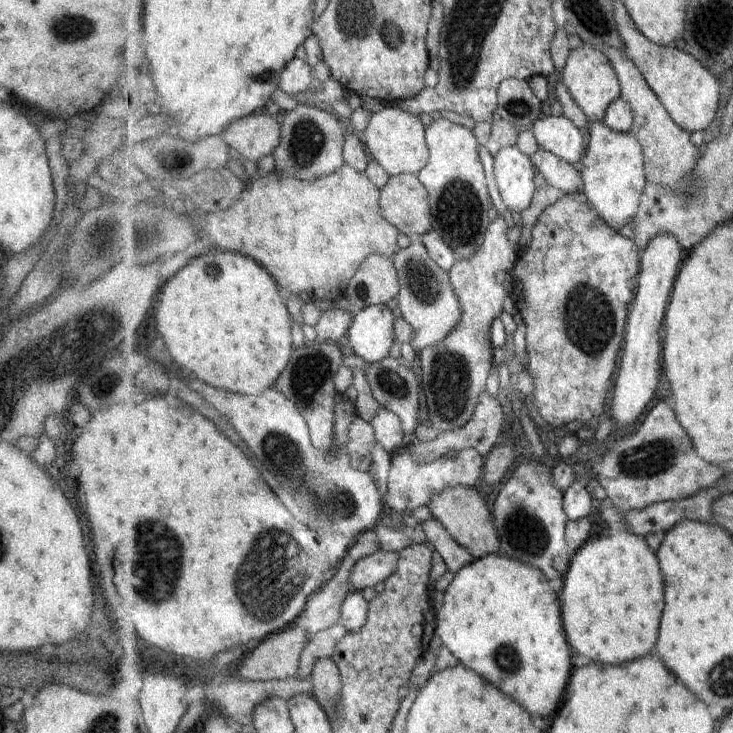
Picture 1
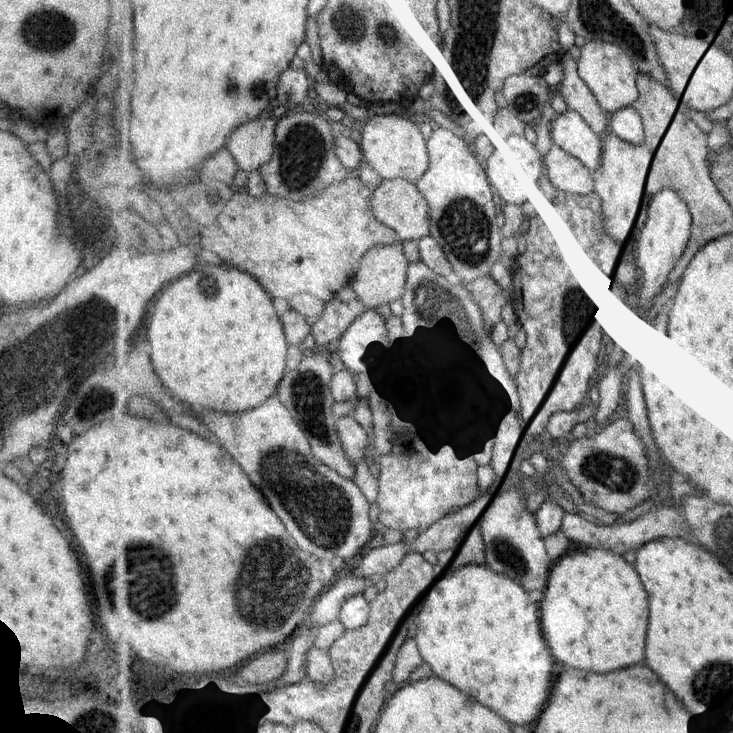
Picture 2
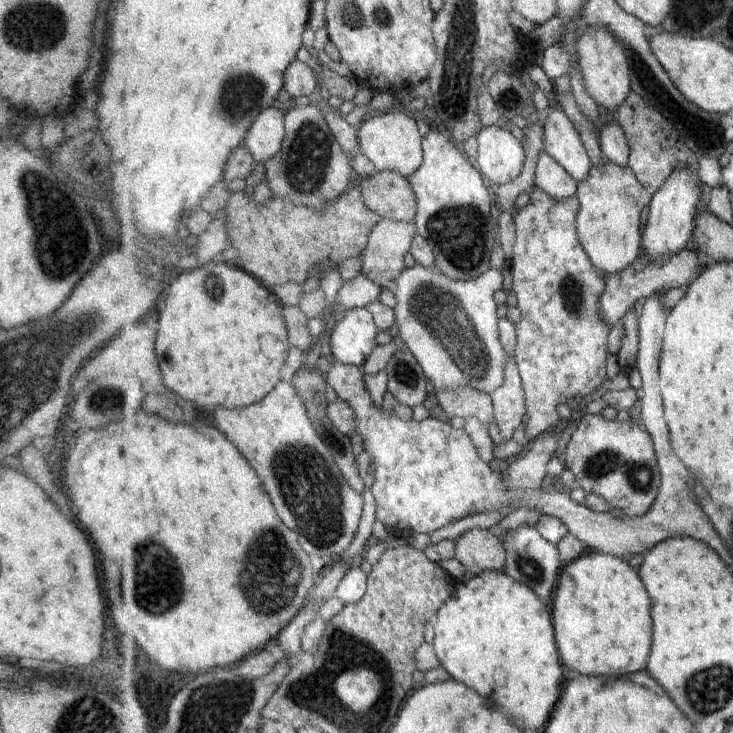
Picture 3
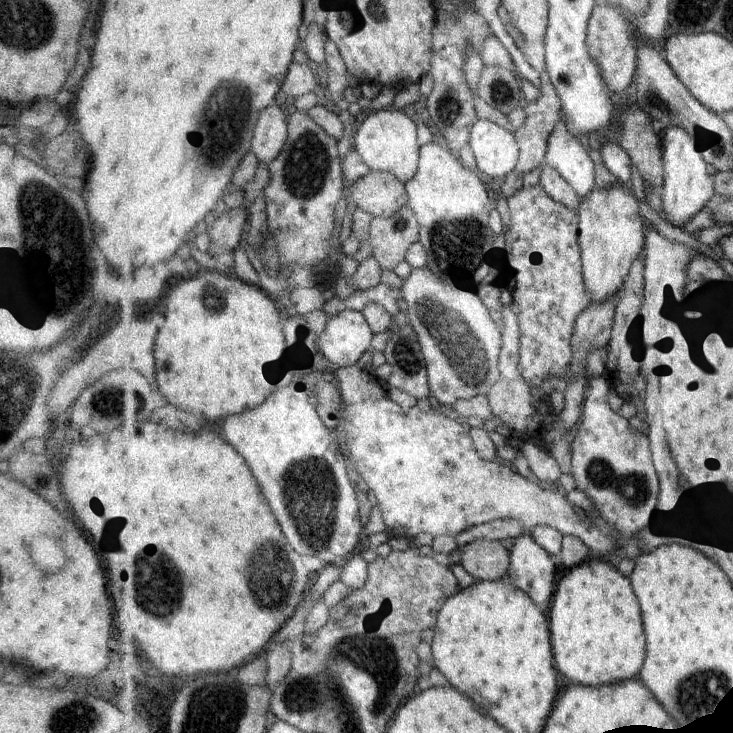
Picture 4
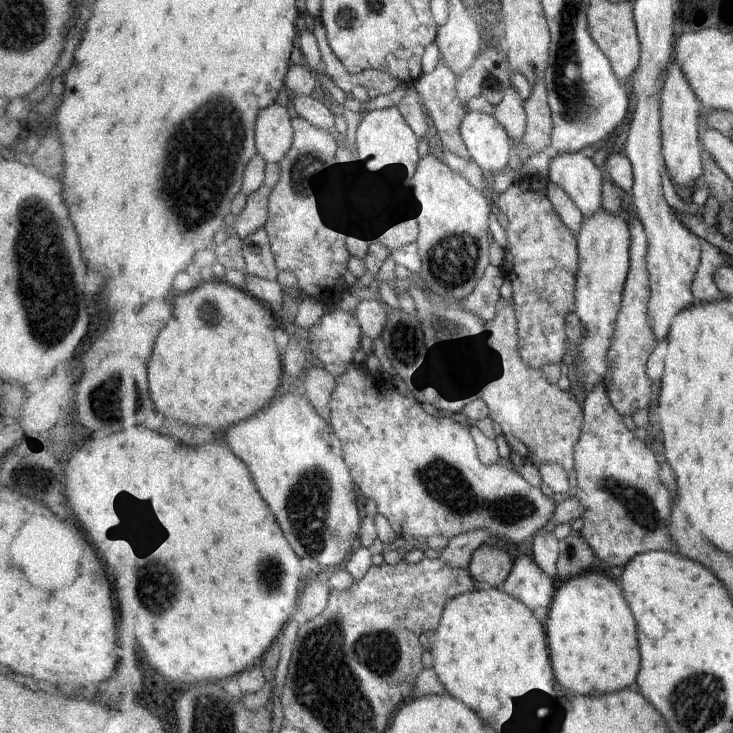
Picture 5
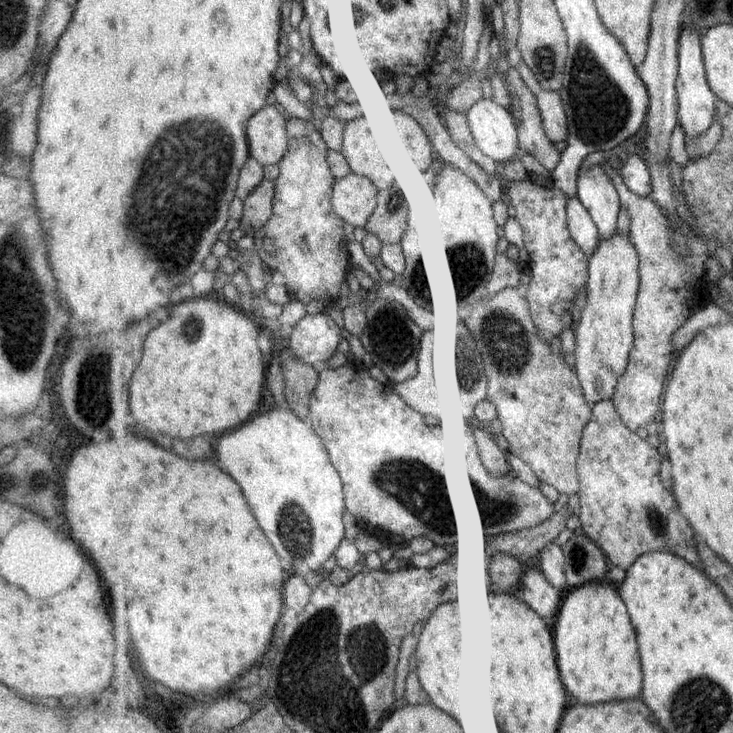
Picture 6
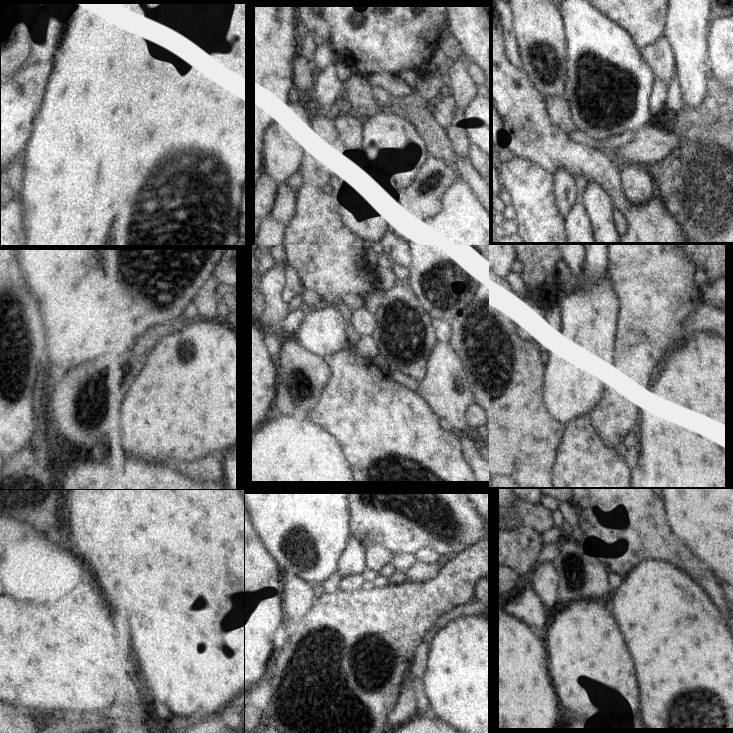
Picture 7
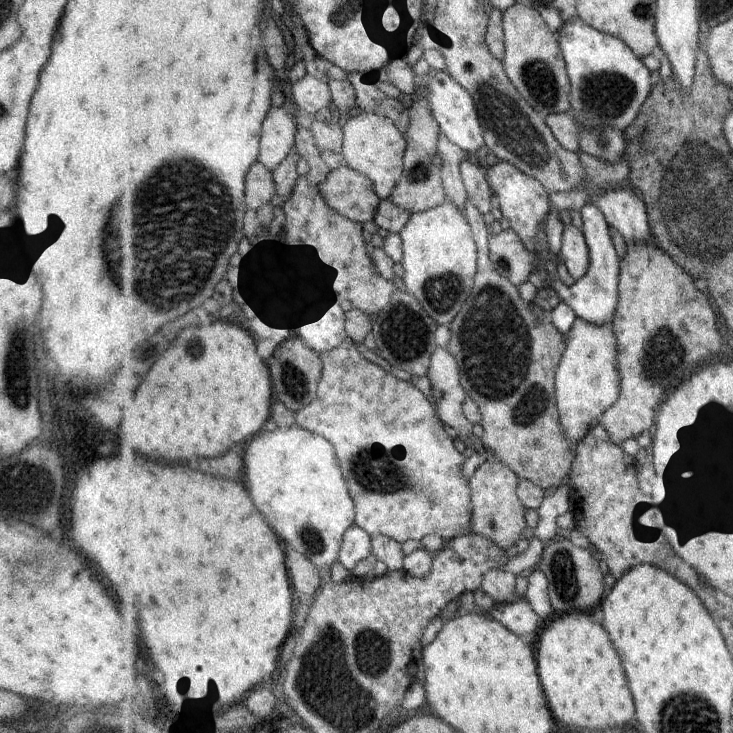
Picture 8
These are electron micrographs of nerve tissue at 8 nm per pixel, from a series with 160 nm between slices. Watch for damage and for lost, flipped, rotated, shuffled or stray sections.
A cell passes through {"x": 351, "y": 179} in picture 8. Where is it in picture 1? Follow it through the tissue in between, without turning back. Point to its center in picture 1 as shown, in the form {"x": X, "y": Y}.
{"x": 405, "y": 201}

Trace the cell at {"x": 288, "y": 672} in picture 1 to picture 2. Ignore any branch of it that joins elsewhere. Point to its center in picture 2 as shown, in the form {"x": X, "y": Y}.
{"x": 265, "y": 669}

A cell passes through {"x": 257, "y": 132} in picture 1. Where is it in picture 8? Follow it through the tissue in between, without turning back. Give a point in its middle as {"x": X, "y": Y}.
{"x": 279, "y": 137}

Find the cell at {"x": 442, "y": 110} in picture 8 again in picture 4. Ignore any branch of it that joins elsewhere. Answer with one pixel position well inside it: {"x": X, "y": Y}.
{"x": 497, "y": 151}

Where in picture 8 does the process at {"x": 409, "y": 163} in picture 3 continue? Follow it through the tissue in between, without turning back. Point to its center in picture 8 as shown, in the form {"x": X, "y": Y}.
{"x": 373, "y": 145}

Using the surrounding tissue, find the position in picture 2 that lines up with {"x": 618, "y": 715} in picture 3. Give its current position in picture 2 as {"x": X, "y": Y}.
{"x": 609, "y": 718}

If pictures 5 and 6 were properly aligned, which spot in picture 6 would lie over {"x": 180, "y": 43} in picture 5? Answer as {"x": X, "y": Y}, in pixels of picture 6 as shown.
{"x": 171, "y": 45}

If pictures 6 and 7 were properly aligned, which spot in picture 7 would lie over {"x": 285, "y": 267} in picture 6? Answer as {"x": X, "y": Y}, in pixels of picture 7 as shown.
{"x": 297, "y": 265}

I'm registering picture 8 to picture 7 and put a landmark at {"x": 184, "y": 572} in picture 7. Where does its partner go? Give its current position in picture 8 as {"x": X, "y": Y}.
{"x": 191, "y": 562}

